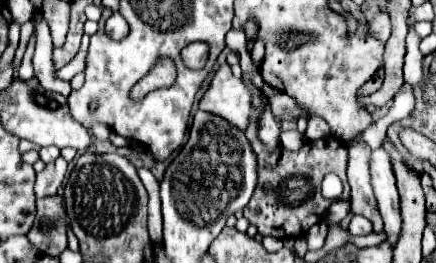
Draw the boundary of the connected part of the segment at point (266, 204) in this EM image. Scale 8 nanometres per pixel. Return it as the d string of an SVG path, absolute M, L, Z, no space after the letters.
M249 75L243 76L243 83L247 85L247 89L251 91L251 105L253 105L253 117L249 119L249 127L245 131L253 153L257 155L257 163L259 163L259 183L257 189L249 201L249 205L245 207L243 215L249 219L251 225L257 227L257 231L265 237L277 237L277 239L295 239L295 237L303 237L315 223L325 219L325 213L329 209L329 205L333 203L333 199L325 199L321 195L321 181L327 173L337 173L337 177L343 181L343 193L339 199L349 199L349 185L347 185L347 177L345 177L345 169L347 169L347 147L345 143L335 137L327 137L327 139L317 139L317 141L307 141L303 143L303 147L299 151L285 151L281 145L275 147L273 151L265 149L265 145L259 141L259 117L263 113L263 107L267 105L261 89L257 89L251 83Z

